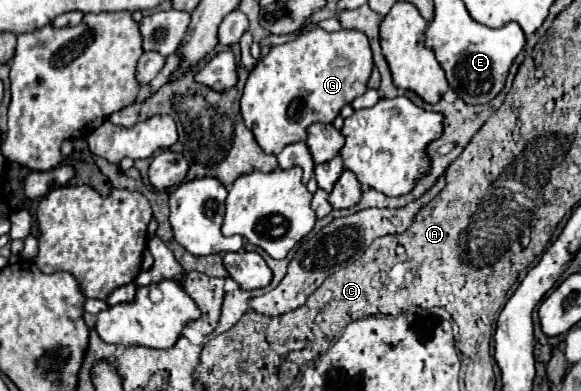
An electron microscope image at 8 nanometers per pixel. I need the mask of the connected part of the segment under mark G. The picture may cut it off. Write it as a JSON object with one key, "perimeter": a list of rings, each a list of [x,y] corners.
{"perimeter":[[[321,28],[305,34],[305,40],[293,40],[271,48],[271,52],[257,62],[251,70],[245,92],[241,98],[241,116],[245,126],[253,132],[259,146],[269,154],[279,154],[287,144],[303,142],[307,138],[307,126],[313,122],[333,122],[345,104],[351,104],[357,96],[365,94],[367,80],[371,76],[373,56],[367,36],[357,30],[325,32]]]}

